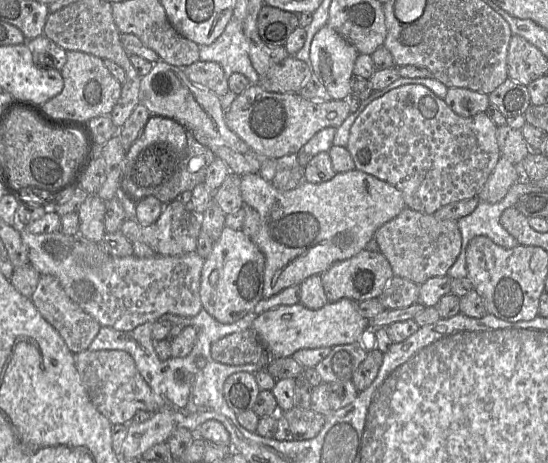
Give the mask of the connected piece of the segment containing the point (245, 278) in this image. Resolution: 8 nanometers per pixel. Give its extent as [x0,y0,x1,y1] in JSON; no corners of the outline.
[199,226,265,324]

